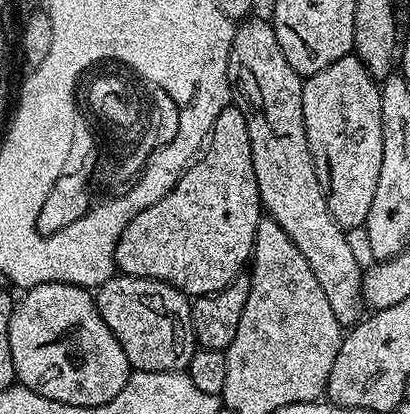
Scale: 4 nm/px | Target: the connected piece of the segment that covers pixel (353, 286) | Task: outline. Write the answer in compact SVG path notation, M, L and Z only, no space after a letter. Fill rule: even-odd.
M253 18L243 21L235 29L228 60L228 80L233 105L238 106L240 112L244 112L244 120L248 120L248 136L252 140L252 168L256 168L256 184L262 209L273 222L284 228L288 240L292 240L292 244L300 248L300 256L308 260L308 268L312 268L312 276L316 276L320 288L324 288L324 296L328 296L328 304L332 304L332 316L336 316L338 325L353 328L364 317L361 295L364 266L363 263L358 263L358 258L346 239L347 231L339 226L328 212L324 183L316 172L310 145L306 139L302 111L303 79L294 71L292 64L288 64L276 40L273 25L267 19L265 22L262 18Z

